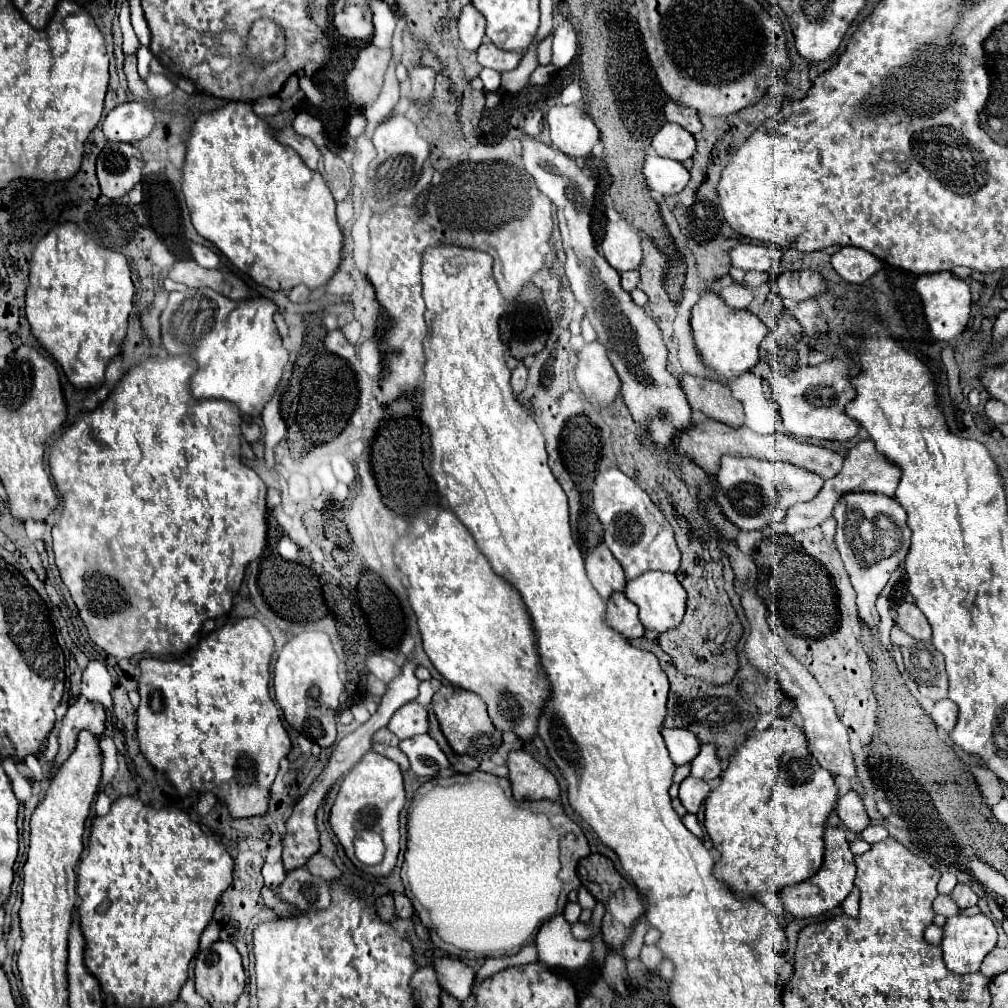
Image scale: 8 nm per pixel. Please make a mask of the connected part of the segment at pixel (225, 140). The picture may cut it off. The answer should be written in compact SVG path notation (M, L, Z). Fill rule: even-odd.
M229 101L225 107L201 115L189 131L183 167L183 193L193 227L215 243L229 261L259 285L273 291L289 291L303 283L309 289L323 287L341 261L341 229L335 217L335 199L319 171L311 171L299 155L275 141L273 129L253 113L251 103Z

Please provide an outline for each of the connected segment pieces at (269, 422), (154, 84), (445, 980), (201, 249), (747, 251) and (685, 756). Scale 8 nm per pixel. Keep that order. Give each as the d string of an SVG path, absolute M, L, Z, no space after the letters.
M277 391L277 395L267 403L261 419L263 419L263 429L265 429L265 445L267 447L275 447L283 437L285 437L285 423L281 419L281 413L279 413L279 397L281 397L281 391Z
M149 73L149 79L145 81L149 91L155 95L155 97L161 97L161 95L167 95L175 89L175 83L171 83L171 79L167 79L165 75L153 75Z
M439 957L439 959L433 961L433 969L437 973L437 981L439 981L439 987L443 991L453 995L461 1003L469 997L471 983L475 979L475 973L471 971L471 967L467 967L459 959Z
M191 243L191 255L193 255L193 259L199 263L199 265L203 265L203 267L209 267L209 269L213 269L213 267L217 267L219 265L219 257L209 249L209 247L205 247L205 245L199 245L199 243Z
M741 243L731 249L733 267L745 271L767 271L781 261L781 251L755 243Z
M663 729L663 739L669 751L669 757L673 759L675 765L685 765L691 763L691 759L699 753L699 739L691 735L687 729Z

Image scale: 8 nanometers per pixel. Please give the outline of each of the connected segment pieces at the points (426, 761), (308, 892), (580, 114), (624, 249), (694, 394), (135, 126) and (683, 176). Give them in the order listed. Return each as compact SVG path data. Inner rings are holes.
M417 735L399 743L399 749L407 755L411 771L419 777L435 777L441 769L449 767L449 761L435 739L429 735Z
M301 867L287 873L283 885L275 889L275 893L301 911L315 911L329 907L331 903L329 887L331 881L315 877L313 873L307 871L307 867Z
M555 105L547 113L553 145L569 157L591 157L599 151L599 131L581 105Z
M625 219L609 223L601 243L601 255L619 273L637 269L643 259L639 229L631 227L631 223L627 223Z
M681 375L679 385L689 401L689 407L703 415L727 423L731 427L743 425L745 413L741 401L731 395L731 389L719 381L695 375Z
M123 103L109 111L101 129L109 141L133 143L147 137L153 125L153 103Z
M649 155L643 165L643 175L647 177L649 189L661 195L675 195L683 191L689 183L689 171L679 163L659 155Z

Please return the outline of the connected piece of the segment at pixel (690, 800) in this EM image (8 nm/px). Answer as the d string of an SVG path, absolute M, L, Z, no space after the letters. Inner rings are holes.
M687 777L683 783L681 783L681 789L679 789L679 799L683 803L683 807L689 811L689 813L697 813L701 803L707 799L711 787L707 781L703 779L697 779L697 777Z

